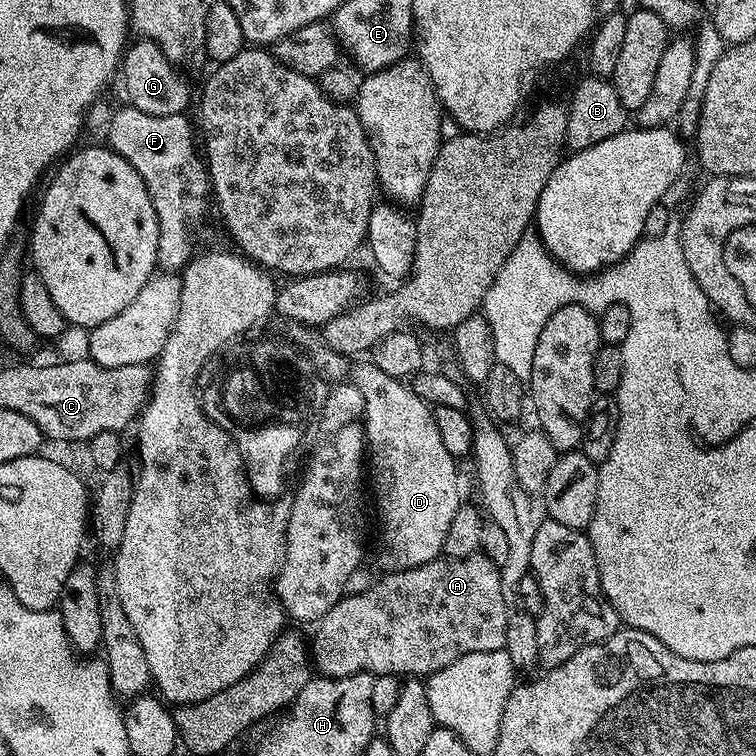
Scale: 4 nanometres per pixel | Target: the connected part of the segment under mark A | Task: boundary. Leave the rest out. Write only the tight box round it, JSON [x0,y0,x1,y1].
[310,554,506,678]

